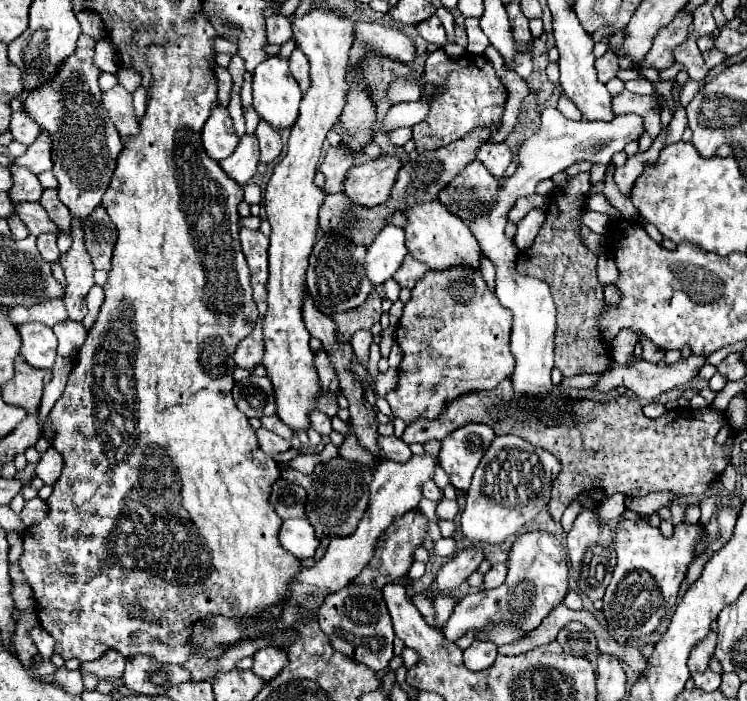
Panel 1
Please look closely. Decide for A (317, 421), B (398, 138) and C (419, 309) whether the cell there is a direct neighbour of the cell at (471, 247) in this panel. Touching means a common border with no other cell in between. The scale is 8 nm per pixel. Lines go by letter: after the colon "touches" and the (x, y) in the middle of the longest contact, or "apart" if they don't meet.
A: apart
B: apart
C: touches (453, 265)

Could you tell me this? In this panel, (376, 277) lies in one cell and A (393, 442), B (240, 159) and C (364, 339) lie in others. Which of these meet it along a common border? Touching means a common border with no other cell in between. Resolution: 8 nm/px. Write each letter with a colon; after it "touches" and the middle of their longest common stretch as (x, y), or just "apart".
A: apart
B: apart
C: apart

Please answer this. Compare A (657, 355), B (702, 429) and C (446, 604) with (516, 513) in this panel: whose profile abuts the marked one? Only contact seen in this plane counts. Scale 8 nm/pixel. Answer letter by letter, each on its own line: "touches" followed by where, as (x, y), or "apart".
A: apart
B: touches (545, 450)
C: apart

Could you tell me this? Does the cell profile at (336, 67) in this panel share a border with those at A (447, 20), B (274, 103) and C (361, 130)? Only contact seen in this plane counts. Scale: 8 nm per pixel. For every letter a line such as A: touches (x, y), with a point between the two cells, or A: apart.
A: apart
B: touches (298, 112)
C: touches (343, 109)

